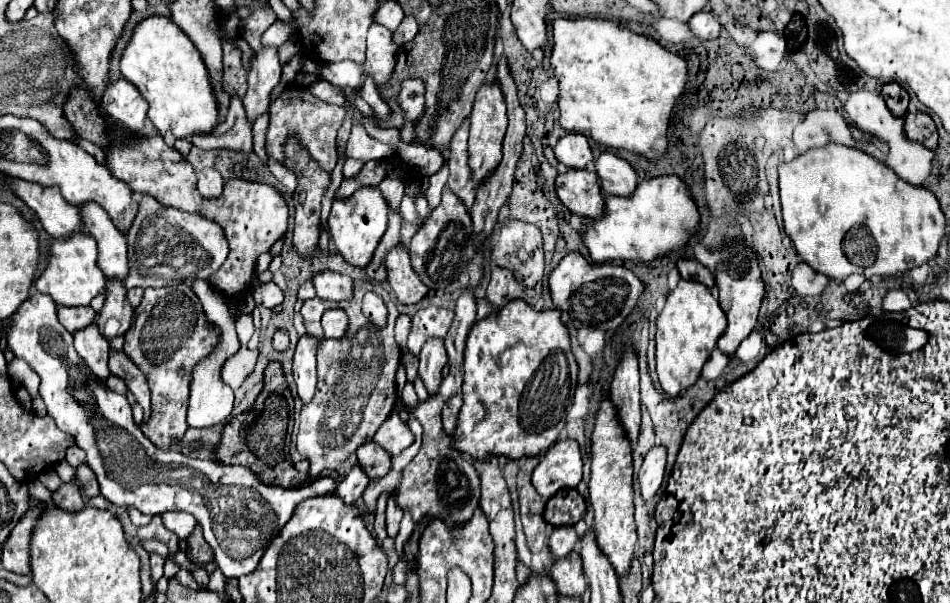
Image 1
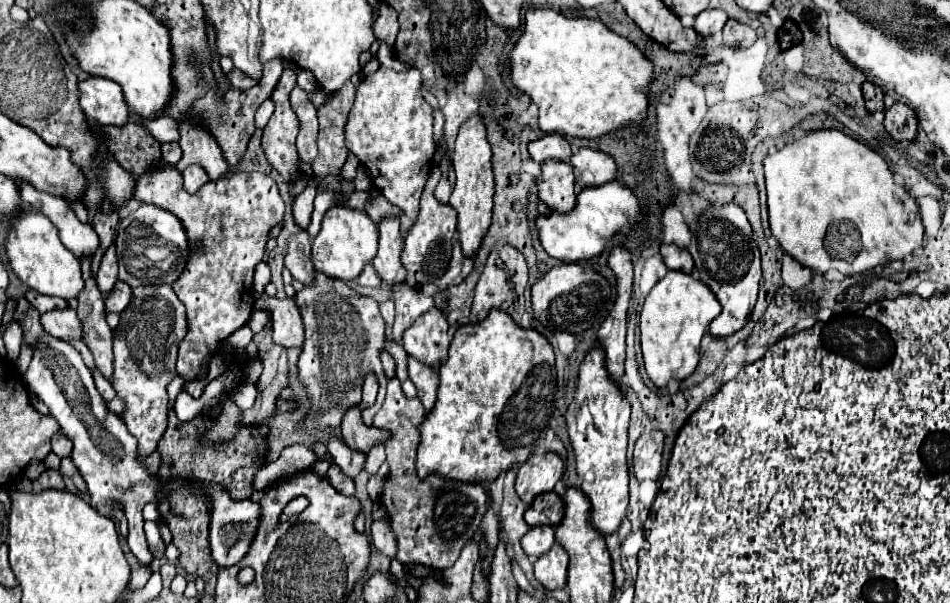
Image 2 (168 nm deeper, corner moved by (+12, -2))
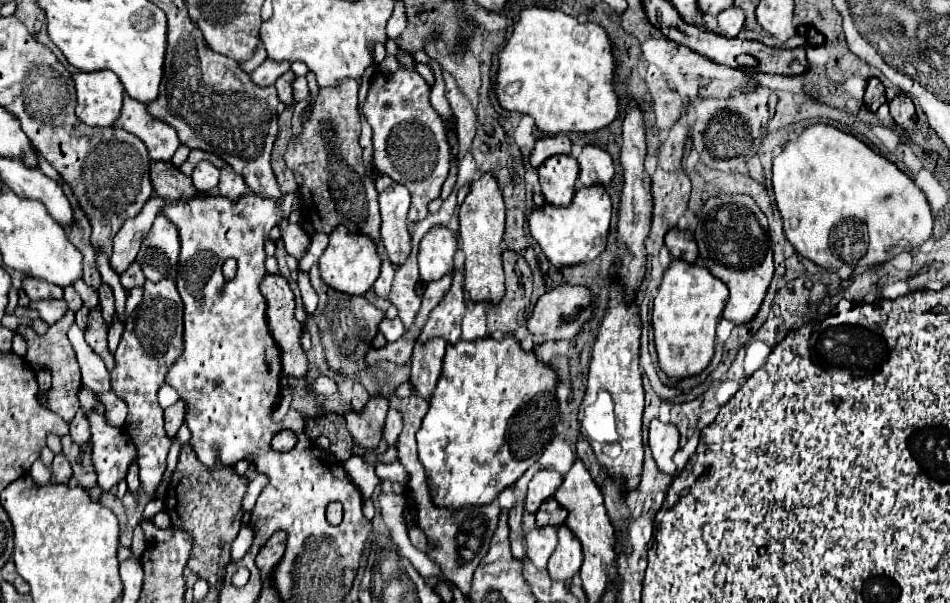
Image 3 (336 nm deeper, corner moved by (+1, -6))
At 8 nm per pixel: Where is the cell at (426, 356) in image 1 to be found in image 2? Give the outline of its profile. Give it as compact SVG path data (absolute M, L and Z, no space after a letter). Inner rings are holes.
M432 307L404 331L402 345L406 353L416 357L420 363L438 367L442 361L446 361L446 351L450 347L446 317L436 307Z

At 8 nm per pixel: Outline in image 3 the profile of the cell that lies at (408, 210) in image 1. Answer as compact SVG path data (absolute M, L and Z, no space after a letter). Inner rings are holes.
M399 69L395 73L377 73L363 103L363 117L373 129L375 167L409 189L409 221L413 223L427 217L427 205L441 195L441 187L451 167L445 127L429 103L429 93L431 87L417 71Z

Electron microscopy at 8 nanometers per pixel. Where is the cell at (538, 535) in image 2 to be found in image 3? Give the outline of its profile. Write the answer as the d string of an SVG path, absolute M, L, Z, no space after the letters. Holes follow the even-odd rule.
M535 527L525 535L525 551L537 569L545 569L551 551L557 547L555 527Z

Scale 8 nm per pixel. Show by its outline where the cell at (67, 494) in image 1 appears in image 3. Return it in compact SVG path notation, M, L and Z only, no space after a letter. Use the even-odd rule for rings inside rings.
M63 453L55 455L51 471L53 471L55 483L67 483L69 481L69 477L71 477L71 465L69 465L69 461L67 461L67 457Z

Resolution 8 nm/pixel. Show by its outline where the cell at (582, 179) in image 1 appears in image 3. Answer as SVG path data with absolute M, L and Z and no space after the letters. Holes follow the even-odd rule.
M553 155L539 167L539 183L545 201L565 207L575 193L575 181L579 175L577 159L571 155Z

